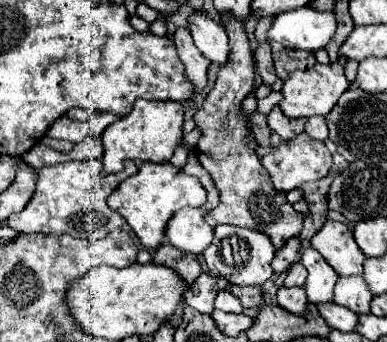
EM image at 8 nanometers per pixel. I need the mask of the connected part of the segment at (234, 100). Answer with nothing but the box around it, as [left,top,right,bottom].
[193,16,303,250]

